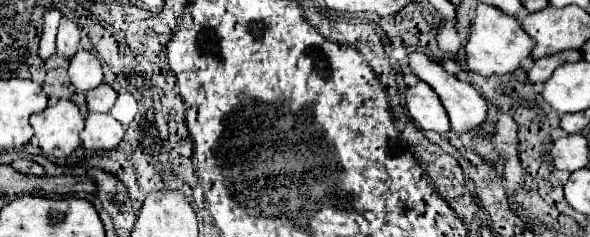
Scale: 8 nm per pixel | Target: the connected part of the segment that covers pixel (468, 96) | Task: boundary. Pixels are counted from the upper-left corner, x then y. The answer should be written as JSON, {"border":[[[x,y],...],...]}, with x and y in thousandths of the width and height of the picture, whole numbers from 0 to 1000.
{"border":[[[698,219],[692,236],[692,270],[695,270],[698,312],[705,312],[712,338],[719,338],[722,354],[729,354],[739,380],[742,414],[749,422],[749,439],[753,439],[753,456],[756,456],[756,473],[763,489],[766,549],[773,549],[773,557],[793,557],[793,549],[800,549],[803,557],[803,549],[810,549],[820,523],[820,506],[824,506],[824,430],[820,430],[817,397],[800,354],[783,346],[773,321],[759,312],[746,270],[739,270],[736,253],[729,253],[715,219]]]}

